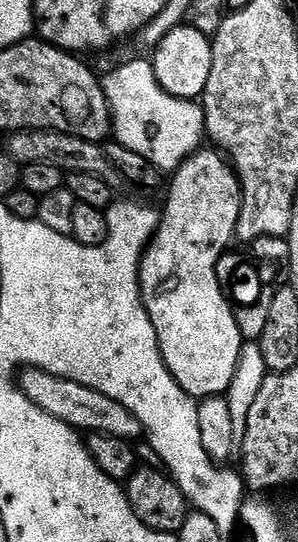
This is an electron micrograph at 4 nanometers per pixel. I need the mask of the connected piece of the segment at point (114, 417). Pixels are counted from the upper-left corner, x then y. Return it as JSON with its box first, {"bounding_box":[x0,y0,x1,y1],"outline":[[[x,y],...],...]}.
{"bounding_box":[18,368,141,442],"outline":[[[24,368],[19,371],[18,385],[31,402],[42,408],[42,412],[54,416],[54,420],[62,420],[62,424],[71,426],[77,432],[85,435],[105,434],[127,442],[141,437],[140,421],[138,416],[134,416],[134,412],[130,412],[130,408],[122,408],[118,400],[110,400],[110,396],[102,396],[102,392],[86,384],[78,384],[74,378],[63,378],[45,370]]]}

